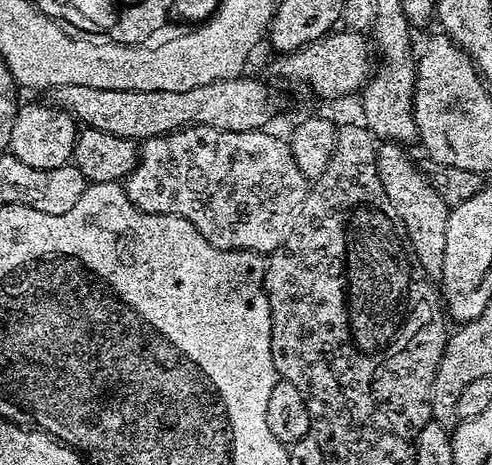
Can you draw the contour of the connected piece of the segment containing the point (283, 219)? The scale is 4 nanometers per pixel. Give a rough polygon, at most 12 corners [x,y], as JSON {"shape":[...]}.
{"shape":[[270,130],[142,140],[145,213],[276,251],[309,190]]}

